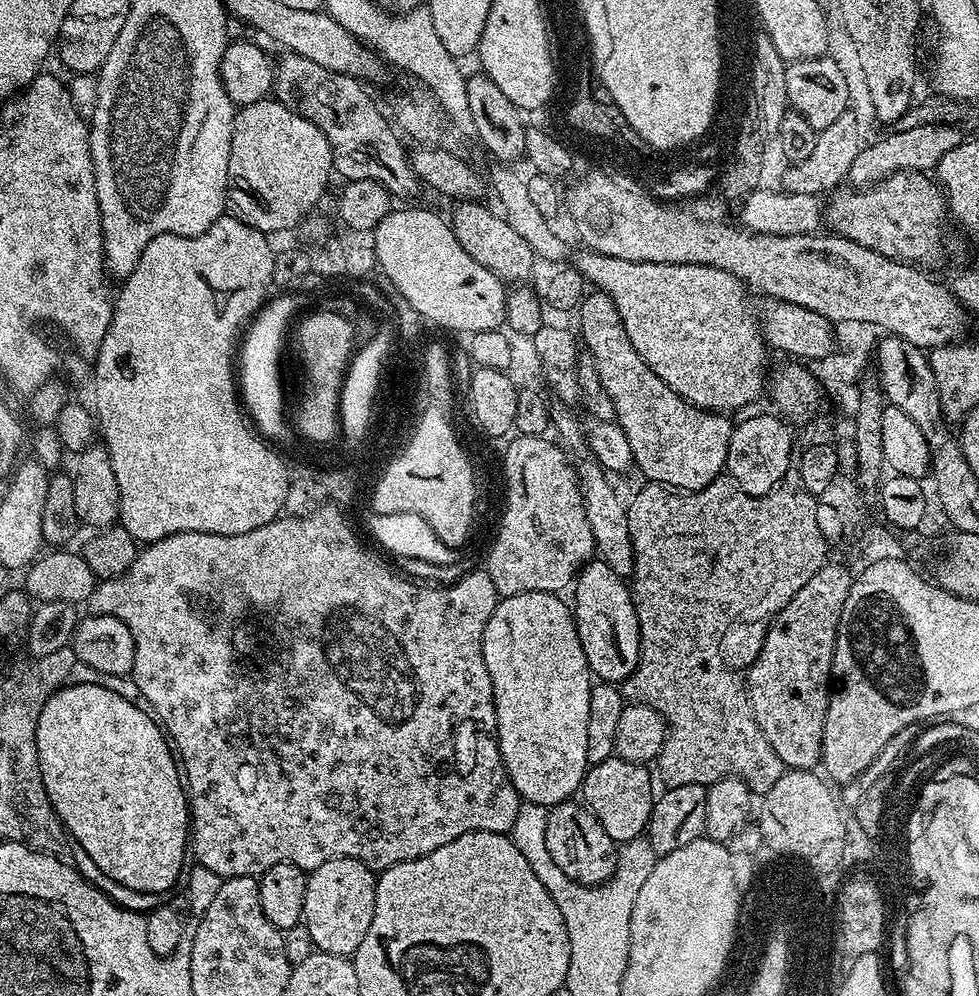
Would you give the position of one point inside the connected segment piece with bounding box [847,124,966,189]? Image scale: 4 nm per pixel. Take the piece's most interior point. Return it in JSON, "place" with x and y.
{"place":[920,149]}

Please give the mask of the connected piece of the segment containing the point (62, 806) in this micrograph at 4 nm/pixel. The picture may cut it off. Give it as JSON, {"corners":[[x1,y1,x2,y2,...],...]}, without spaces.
{"corners":[[101,682,95,684,71,684,67,683,63,688,59,688,46,702,46,706,42,706,42,714,38,714,38,730,36,731,36,745,38,746,38,762,42,770,42,782,46,786,46,794,50,798,52,808,58,814,58,818,64,823,64,830,69,837,92,859,92,864,105,876,108,880,113,880,113,885,129,887,133,892,155,892,157,894,165,894,176,884,176,879,180,876,180,871,184,868,184,851,187,853,190,848,190,813,188,811,188,797,186,795,185,785,182,783,182,772,178,767,177,757,174,755,173,749,170,747,170,741,161,725,149,713,138,710,138,706,134,706,134,702,130,702,127,695,123,691,118,692,115,687,107,689]]}

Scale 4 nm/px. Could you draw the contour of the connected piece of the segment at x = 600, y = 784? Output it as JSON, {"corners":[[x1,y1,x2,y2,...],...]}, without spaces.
{"corners":[[614,754,609,760,591,765,585,772,582,785,583,803,594,814,594,818,602,822,602,830,606,830,612,840,627,842,645,835,654,803,652,776,648,770,643,764,626,762]]}

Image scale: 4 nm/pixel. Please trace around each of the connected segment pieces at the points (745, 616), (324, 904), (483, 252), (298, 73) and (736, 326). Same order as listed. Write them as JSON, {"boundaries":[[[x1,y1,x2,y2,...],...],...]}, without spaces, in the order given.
{"boundaries":[[[717,478,712,484,708,484,702,490,697,492,681,492,671,488,665,488,663,484,653,484,651,482,643,485,645,488,640,488,636,492,636,497,631,501,627,501,626,507,628,509,628,521,630,522,630,542,634,546,634,566,632,567,632,574,630,577,630,587,632,589,632,601,636,607,636,617,638,618,638,626,640,627,640,661,634,671,629,674,628,679,622,685,622,692,629,701,645,704,664,717,664,723,668,725,668,737,664,739,664,745,660,751,660,755,656,757,655,767,660,767,660,776,665,781,663,782,667,787,677,788,678,786,690,786,691,784,702,784,705,786,712,785,724,780,728,777,736,777,741,780,748,789,753,793,763,794,770,790,770,786,774,786,774,782,778,782,778,778,782,778,782,774,786,771,782,758,778,758,778,754,774,754,774,746,770,746,770,742,766,742,766,738,762,734,762,730,758,726,758,722,752,713,752,707,748,701,748,689,746,687,746,673,748,668,756,660,756,655,760,653,760,647,764,645,764,636,768,633,768,626,776,619,777,614,786,606,786,602,790,602,790,598,794,598,794,594,798,594,798,590,802,590,802,586,806,586,806,582,810,582,810,578,814,578,814,574,818,574,818,570,829,559,828,550,830,550,830,543,822,536,817,525,817,511,818,503,817,497,811,496,804,488,801,488,799,483,785,482,779,484,770,494,765,496,751,496,740,489,737,484,733,484,731,479]],[[334,858,322,862,307,877,302,922,310,930,313,949,335,956,355,956,366,930,370,930,370,918,374,918,377,873,354,858]],[[459,201,450,215,452,233,455,234,459,245,476,262,486,266,497,277,508,284,523,283,532,272,536,255,529,243,519,237,518,232,510,226,508,220,497,211,492,212,481,201]],[[285,51,283,55,274,64,272,92,275,99,314,122,314,126,326,134,337,177,344,176,345,181,373,180,386,186,393,198,421,191,421,182,414,174,409,153,400,145,401,137,393,121,380,113,379,106,368,97,365,85,357,77,326,70,326,66,318,66,318,62,310,62,310,58,302,58,296,52]],[[584,250,581,253,581,256,574,262,574,268,583,273,583,277,589,285,595,286,601,292,605,292,614,302,614,306,618,306,618,314,622,318,622,326,626,326,626,338,630,338,630,346,634,346,634,350,638,350,642,362,646,362,646,366,650,366,650,370,654,370,654,374,658,374,658,378,662,378,662,382,666,382,666,386,673,388,683,400,690,401,696,408,703,408,706,412,733,414,732,412,738,411,739,408,744,408,747,404,754,403,763,392,765,395,766,377,770,372,770,367,768,368,770,349,764,342,764,336,760,332,760,326,753,309,752,312,748,309,749,289,741,280,734,278,734,274,726,274,722,270,711,268,710,266,702,266,701,264,630,262,622,258,610,258,606,254,598,254,591,250]]]}

